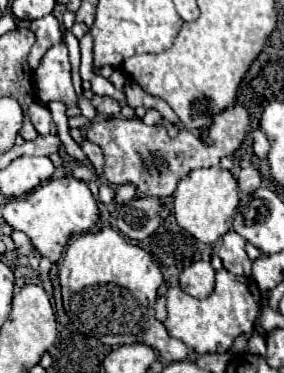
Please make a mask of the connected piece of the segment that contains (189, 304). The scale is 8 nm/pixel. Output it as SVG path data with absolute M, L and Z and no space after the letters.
M227 269L217 271L215 291L207 299L195 299L183 293L179 287L171 287L167 291L167 321L163 323L171 337L181 339L195 353L227 353L237 335L251 331L251 325L259 317L259 295L255 281L243 279L239 275L229 273Z

